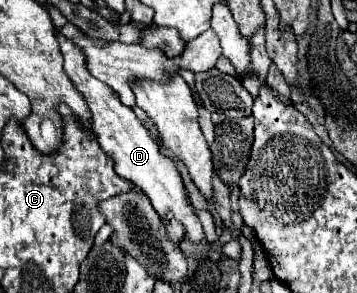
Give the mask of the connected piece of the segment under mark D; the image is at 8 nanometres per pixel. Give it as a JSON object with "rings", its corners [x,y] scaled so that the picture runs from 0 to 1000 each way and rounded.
{"rings":[[[157,119],[157,126],[168,147],[168,167],[174,167],[174,195],[179,195],[179,242],[196,263],[196,276],[207,276],[207,297],[230,317],[230,331],[252,372],[252,392],[258,392],[252,399],[258,440],[275,468],[280,502],[325,549],[325,590],[336,604],[381,625],[381,638],[415,666],[426,706],[448,734],[465,734],[465,720],[476,713],[487,727],[487,741],[515,768],[521,809],[538,829],[560,829],[571,816],[571,788],[566,788],[566,768],[560,768],[543,713],[532,706],[527,679],[515,672],[515,625],[510,625],[510,604],[504,604],[487,549],[448,529],[448,488],[420,468],[415,440],[387,413],[375,379],[364,365],[347,365],[297,283],[263,270],[246,249],[241,195],[230,188],[230,174],[185,126],[174,126],[174,119]]]}

